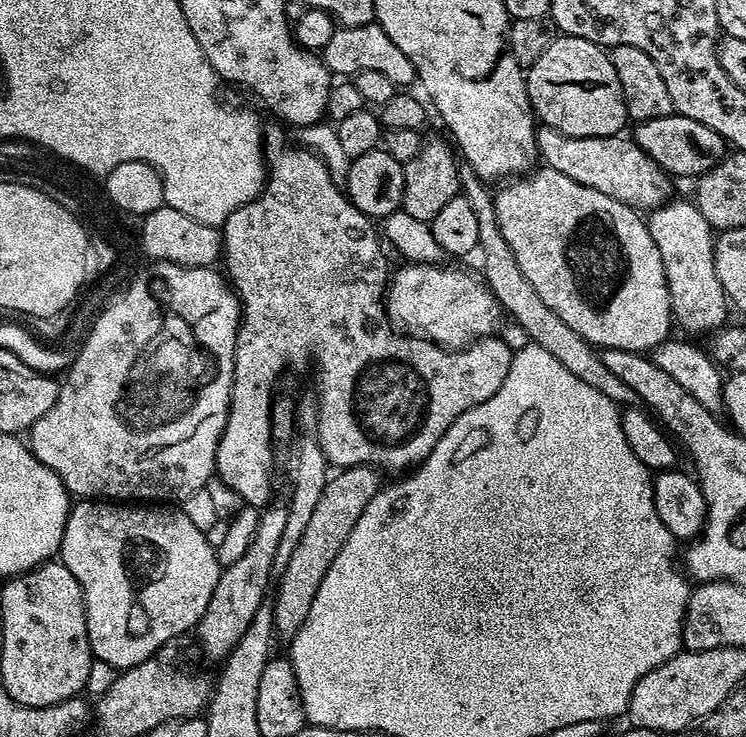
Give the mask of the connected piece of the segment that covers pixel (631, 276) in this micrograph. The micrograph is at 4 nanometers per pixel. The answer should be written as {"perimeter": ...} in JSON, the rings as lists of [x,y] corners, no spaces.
{"perimeter":[[[547,166],[509,179],[501,188],[504,189],[497,191],[494,199],[502,238],[510,242],[518,266],[530,278],[530,286],[538,290],[538,298],[570,330],[600,350],[617,348],[648,354],[669,339],[674,317],[662,254],[658,254],[645,217],[637,209],[606,194],[598,194],[598,190],[590,190],[590,186],[582,186],[574,178],[566,178],[566,174],[558,174],[558,170]]]}

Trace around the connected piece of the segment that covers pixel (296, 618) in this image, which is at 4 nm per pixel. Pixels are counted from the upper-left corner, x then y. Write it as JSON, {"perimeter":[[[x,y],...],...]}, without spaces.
{"perimeter":[[[355,464],[352,468],[341,468],[328,478],[318,506],[303,531],[294,554],[286,565],[286,570],[278,577],[278,585],[274,588],[272,609],[274,610],[273,629],[285,638],[295,636],[297,630],[306,622],[306,614],[310,614],[310,606],[314,606],[314,594],[318,594],[318,586],[322,586],[322,578],[326,578],[326,570],[330,570],[330,562],[338,558],[338,550],[342,550],[342,542],[354,530],[358,518],[362,518],[362,510],[370,506],[370,498],[374,498],[382,487],[381,473],[371,464]]]}

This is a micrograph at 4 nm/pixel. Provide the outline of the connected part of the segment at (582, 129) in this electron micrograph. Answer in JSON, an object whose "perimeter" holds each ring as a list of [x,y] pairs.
{"perimeter":[[[557,35],[555,40],[546,46],[542,58],[527,69],[528,97],[532,111],[539,123],[545,128],[553,128],[567,136],[586,138],[587,136],[614,136],[625,131],[624,124],[629,123],[626,114],[626,102],[622,98],[622,86],[618,74],[614,74],[611,55],[601,45],[586,38]]]}

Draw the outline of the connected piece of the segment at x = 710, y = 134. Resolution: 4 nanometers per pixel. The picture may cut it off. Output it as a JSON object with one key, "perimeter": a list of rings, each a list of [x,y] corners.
{"perimeter":[[[673,114],[639,121],[635,128],[636,145],[647,156],[654,158],[656,165],[673,178],[679,178],[679,176],[699,178],[726,155],[725,140],[714,130],[710,130],[710,126],[702,122],[694,122],[694,118]]]}

